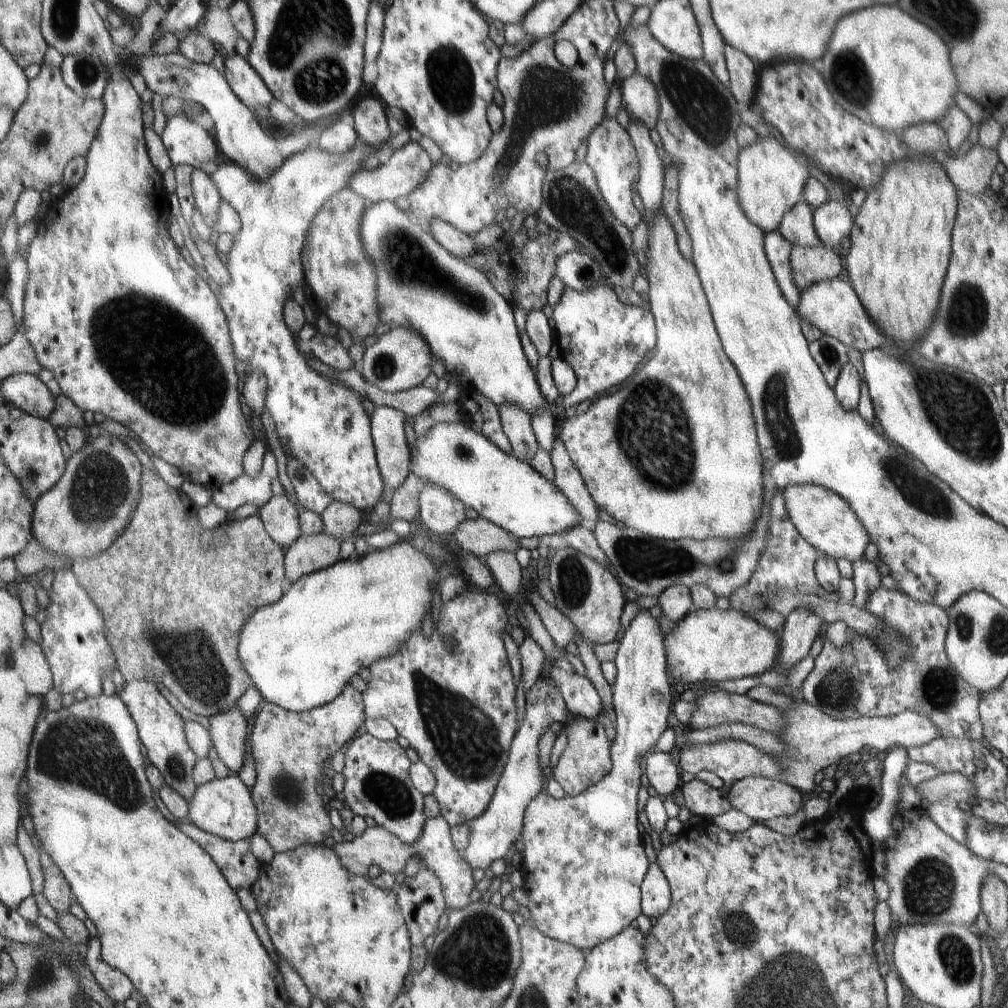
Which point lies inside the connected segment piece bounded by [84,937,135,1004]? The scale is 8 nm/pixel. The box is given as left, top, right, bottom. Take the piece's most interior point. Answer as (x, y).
(118, 988)

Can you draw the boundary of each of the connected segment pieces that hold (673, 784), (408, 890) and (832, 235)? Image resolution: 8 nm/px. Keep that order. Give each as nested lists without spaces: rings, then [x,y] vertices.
[[[649,752],[644,757],[650,791],[657,796],[670,797],[680,784],[681,768],[676,753]]]
[[[420,867],[414,876],[404,878],[400,889],[395,894],[406,928],[408,928],[411,945],[416,948],[424,946],[428,937],[438,934],[438,920],[448,909],[445,905],[445,896],[439,878],[432,870]]]
[[[830,199],[824,206],[813,209],[814,230],[823,246],[836,251],[841,247],[844,236],[849,236],[853,224],[848,208],[850,201],[838,202]]]

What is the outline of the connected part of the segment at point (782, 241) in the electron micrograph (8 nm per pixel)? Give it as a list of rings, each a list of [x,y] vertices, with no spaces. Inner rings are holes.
[[[778,230],[765,233],[764,252],[774,272],[776,282],[788,304],[796,309],[800,304],[800,292],[794,286],[792,274],[790,274],[790,252],[793,246],[780,234]]]

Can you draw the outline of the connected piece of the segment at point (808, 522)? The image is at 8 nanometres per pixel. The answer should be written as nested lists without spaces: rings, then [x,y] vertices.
[[[814,484],[786,486],[782,490],[782,496],[794,528],[810,546],[833,559],[844,558],[852,563],[862,559],[864,550],[870,543],[870,536],[852,512],[852,508],[840,496],[832,490]]]

